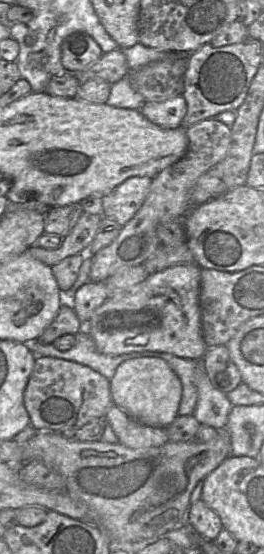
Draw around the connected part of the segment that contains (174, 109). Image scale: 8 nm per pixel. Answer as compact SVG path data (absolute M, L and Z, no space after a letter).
M183 96L161 102L145 102L141 113L152 123L167 129L182 125L187 114L187 103Z

